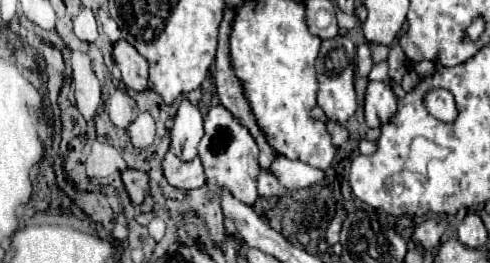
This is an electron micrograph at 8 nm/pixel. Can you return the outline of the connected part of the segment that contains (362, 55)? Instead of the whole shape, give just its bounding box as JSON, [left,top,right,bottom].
[357,43,373,77]

